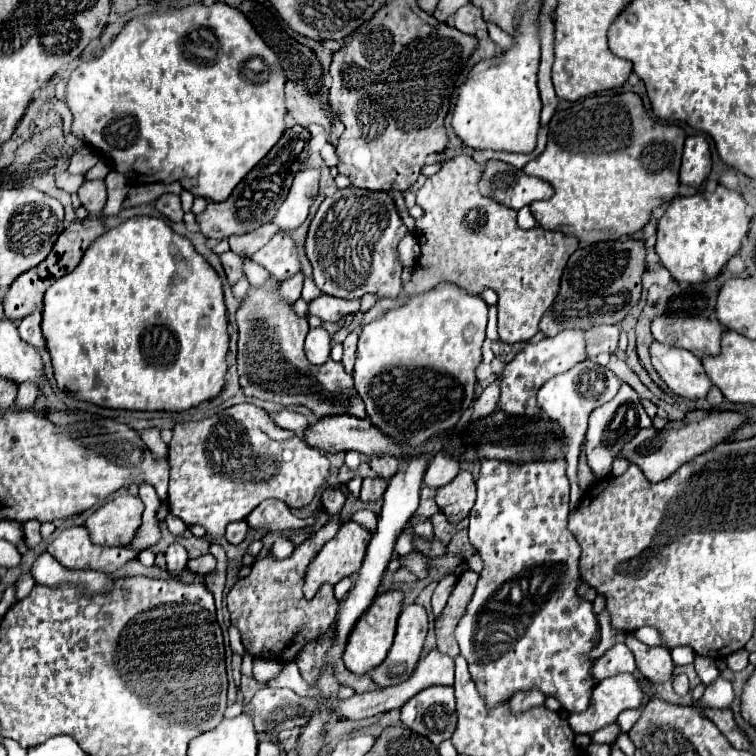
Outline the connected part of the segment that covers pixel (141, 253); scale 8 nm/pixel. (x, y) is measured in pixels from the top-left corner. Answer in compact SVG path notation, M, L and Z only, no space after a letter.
M134 216L126 222L110 228L102 236L98 236L90 248L84 252L82 262L68 274L56 280L44 294L44 310L42 310L42 332L46 338L46 348L52 356L54 376L58 388L62 392L72 394L78 400L86 400L104 408L118 408L118 410L170 410L182 412L188 410L204 400L212 400L220 394L224 386L226 366L226 352L228 352L228 320L226 320L226 306L222 296L222 282L218 280L214 268L194 252L194 246L188 238L176 234L162 218L154 216Z

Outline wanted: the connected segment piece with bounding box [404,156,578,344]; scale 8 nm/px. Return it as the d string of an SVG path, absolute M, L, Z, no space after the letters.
M456 156L448 160L438 174L428 176L424 186L416 194L418 206L424 208L424 216L416 220L416 238L420 242L420 258L414 266L412 278L404 284L404 292L408 296L422 294L432 290L436 284L450 282L458 288L476 294L482 288L492 288L498 294L498 336L504 344L524 344L530 342L532 336L540 330L538 324L542 316L552 306L558 288L562 270L578 248L578 240L574 236L566 236L562 232L548 232L540 226L532 230L522 230L516 224L516 210L500 206L498 202L484 198L478 194L478 178L482 172L482 164L474 162L470 156Z

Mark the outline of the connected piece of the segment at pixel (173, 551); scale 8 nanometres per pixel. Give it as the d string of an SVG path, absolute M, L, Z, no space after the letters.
M172 544L168 550L166 550L166 564L168 564L168 570L170 572L180 572L186 568L188 564L188 550L182 546L182 544Z

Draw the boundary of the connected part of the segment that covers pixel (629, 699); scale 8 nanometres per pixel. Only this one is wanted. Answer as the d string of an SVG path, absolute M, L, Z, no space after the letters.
M618 674L594 686L590 706L582 714L568 718L576 734L594 734L596 730L614 724L618 714L628 708L638 708L644 700L644 690L634 674Z

